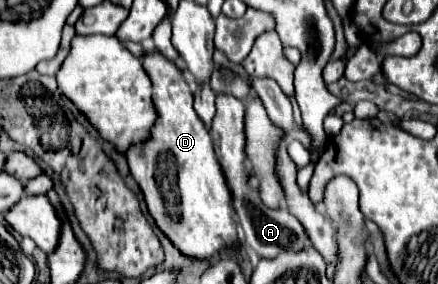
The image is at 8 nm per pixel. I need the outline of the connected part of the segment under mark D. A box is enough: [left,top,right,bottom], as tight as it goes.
[127,51,239,259]

